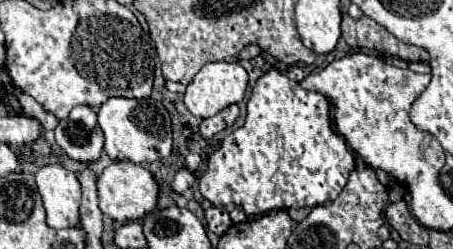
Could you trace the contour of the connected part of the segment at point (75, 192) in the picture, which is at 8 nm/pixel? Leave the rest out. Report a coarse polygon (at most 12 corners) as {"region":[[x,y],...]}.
{"region":[[60,163],[36,173],[46,223],[76,227],[82,193]]}

